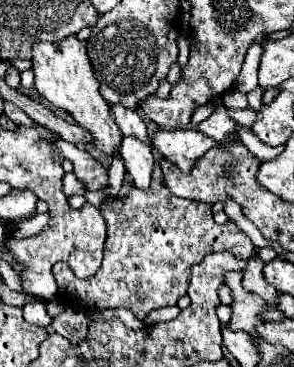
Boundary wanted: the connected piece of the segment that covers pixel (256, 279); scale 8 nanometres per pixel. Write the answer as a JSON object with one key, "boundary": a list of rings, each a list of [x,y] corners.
{"boundary":[[[252,257],[252,259],[248,261],[248,265],[244,267],[244,271],[242,271],[242,273],[244,273],[242,287],[244,287],[248,293],[258,295],[258,297],[266,303],[268,309],[278,309],[278,293],[276,293],[276,289],[272,289],[272,287],[266,283],[266,279],[264,279],[264,275],[262,275],[262,267],[264,267],[264,263],[258,261],[256,257]]]}

